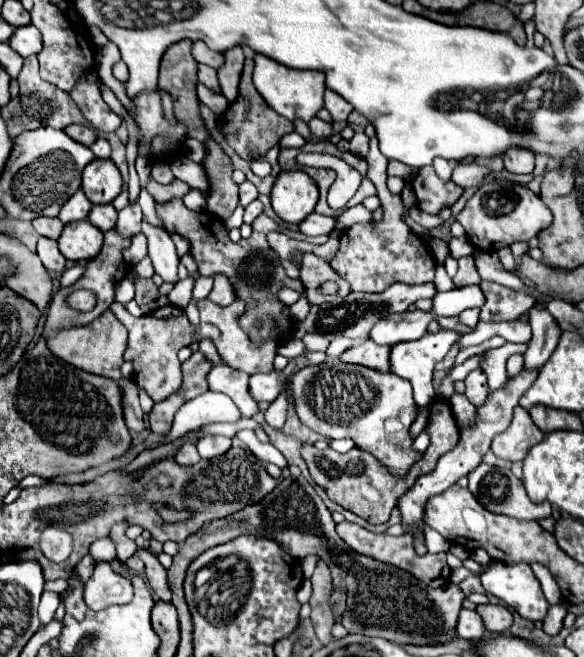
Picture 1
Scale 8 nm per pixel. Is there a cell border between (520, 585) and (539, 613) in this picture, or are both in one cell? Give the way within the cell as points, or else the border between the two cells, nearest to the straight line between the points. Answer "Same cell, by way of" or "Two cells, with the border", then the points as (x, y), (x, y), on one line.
Same cell, by way of (534, 602)

